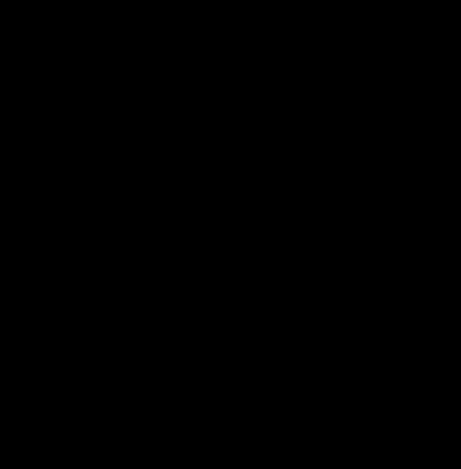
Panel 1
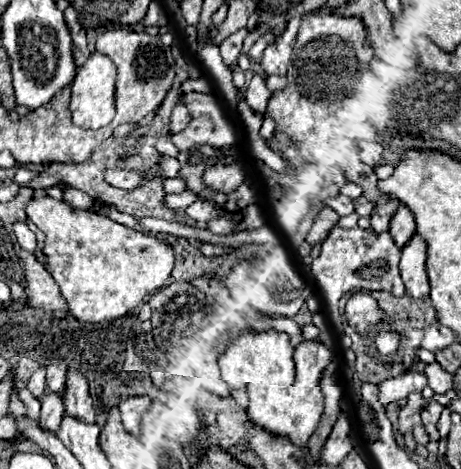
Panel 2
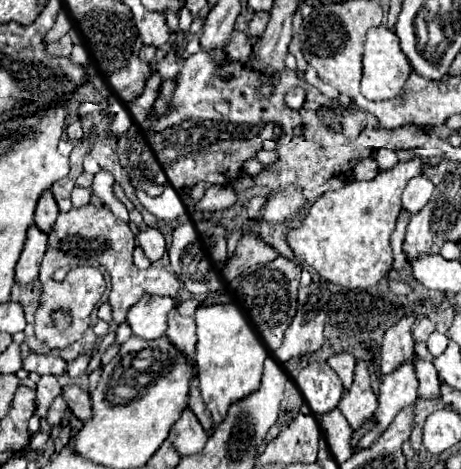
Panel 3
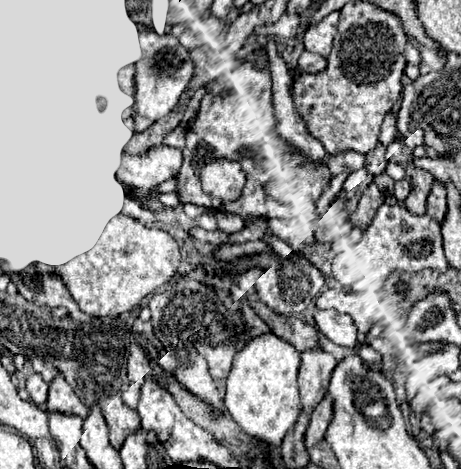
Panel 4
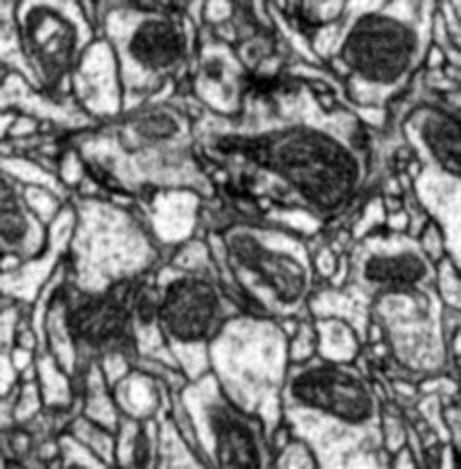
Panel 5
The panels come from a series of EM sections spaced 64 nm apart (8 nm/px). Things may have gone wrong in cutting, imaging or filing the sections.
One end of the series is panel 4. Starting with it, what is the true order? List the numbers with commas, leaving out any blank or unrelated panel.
4, 2, 3, 5

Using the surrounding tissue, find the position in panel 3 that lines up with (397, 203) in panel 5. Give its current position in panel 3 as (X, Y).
(82, 182)

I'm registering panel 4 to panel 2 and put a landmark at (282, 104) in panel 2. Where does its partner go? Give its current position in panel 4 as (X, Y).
(326, 85)

